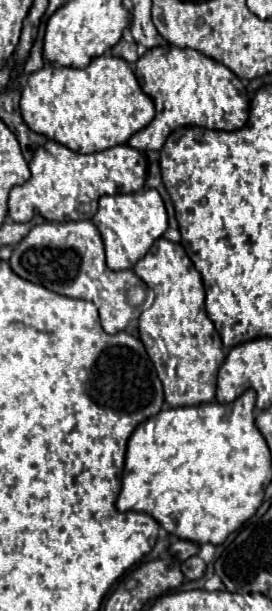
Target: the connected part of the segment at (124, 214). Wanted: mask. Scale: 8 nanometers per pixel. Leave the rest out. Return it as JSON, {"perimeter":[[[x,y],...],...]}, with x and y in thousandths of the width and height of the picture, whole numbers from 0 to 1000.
{"perimeter":[[[522,309],[471,319],[382,319],[368,322],[368,339],[338,362],[375,385],[390,404],[390,434],[412,444],[485,440],[500,427],[544,414],[566,394],[588,391],[621,373],[610,339],[574,309]]]}

